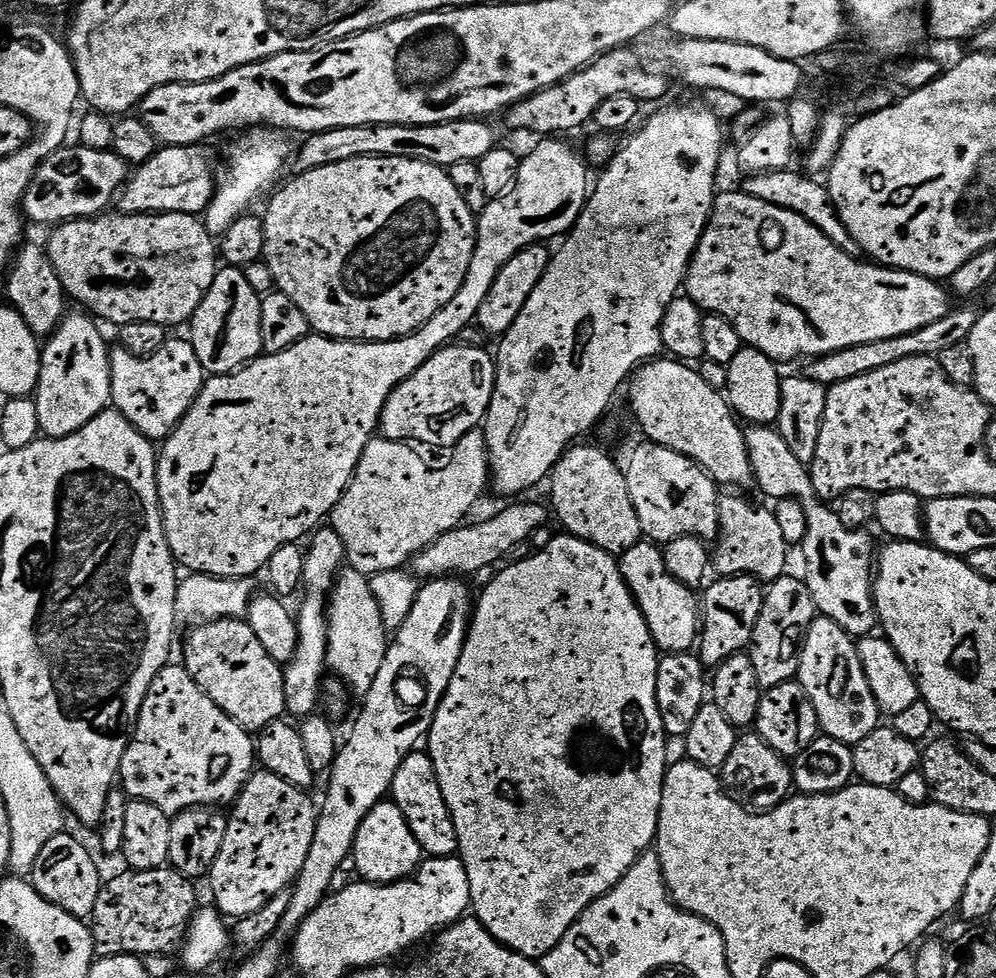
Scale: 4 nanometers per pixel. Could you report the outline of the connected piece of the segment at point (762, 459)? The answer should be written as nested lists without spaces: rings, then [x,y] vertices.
[[[745,427],[744,441],[750,454],[755,487],[760,487],[764,492],[772,492],[773,501],[795,498],[804,507],[808,532],[802,543],[805,572],[803,575],[816,603],[817,613],[838,622],[838,626],[842,626],[842,630],[846,630],[854,638],[873,635],[878,617],[872,599],[872,540],[867,536],[867,531],[848,527],[835,511],[832,513],[828,509],[829,505],[822,502],[814,490],[811,471],[786,446],[782,434],[775,427]]]

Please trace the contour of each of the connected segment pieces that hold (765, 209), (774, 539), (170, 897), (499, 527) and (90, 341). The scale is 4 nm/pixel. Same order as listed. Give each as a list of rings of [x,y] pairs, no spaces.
[[[743,190],[721,191],[712,201],[712,212],[708,215],[708,225],[704,228],[702,238],[694,250],[692,261],[688,264],[688,275],[682,288],[687,299],[694,301],[700,307],[701,313],[726,318],[726,322],[730,322],[730,326],[734,326],[734,330],[738,330],[741,341],[747,347],[756,348],[777,362],[796,360],[799,356],[815,358],[866,342],[882,342],[882,338],[898,338],[902,334],[922,330],[922,326],[930,326],[930,322],[938,322],[938,318],[942,318],[950,311],[949,289],[945,285],[944,289],[940,285],[943,283],[939,279],[919,276],[916,272],[903,272],[901,268],[886,268],[875,262],[863,264],[862,261],[863,259],[853,258],[850,254],[843,252],[830,238],[826,238],[826,234],[822,234],[822,230],[818,230],[818,226],[811,224],[802,214],[794,214],[794,210],[786,210],[777,204],[747,196]]]
[[[721,495],[720,528],[710,564],[720,576],[754,576],[761,582],[771,582],[785,575],[790,545],[782,536],[778,518],[771,507],[759,508],[747,500],[747,495]]]
[[[171,866],[155,868],[154,870],[125,870],[114,882],[104,884],[98,894],[98,902],[90,917],[93,941],[100,944],[112,954],[127,954],[129,956],[164,956],[176,947],[185,943],[186,937],[194,923],[198,911],[196,904],[197,885],[181,872]]]
[[[512,502],[509,508],[501,510],[497,516],[492,516],[489,520],[484,520],[481,524],[469,523],[467,526],[459,528],[451,528],[446,534],[442,534],[435,540],[433,544],[427,544],[420,552],[415,553],[414,560],[416,560],[416,568],[414,568],[415,575],[420,578],[440,578],[448,572],[451,568],[461,568],[464,572],[480,572],[483,568],[491,566],[495,560],[503,558],[507,552],[515,550],[519,544],[524,544],[544,523],[547,522],[548,516],[550,520],[550,512],[547,507],[544,508],[540,504],[516,504],[520,502]]]
[[[80,312],[74,313],[73,316],[68,314],[63,317],[55,332],[47,337],[40,353],[40,381],[36,387],[34,399],[38,406],[41,433],[53,440],[82,430],[86,422],[90,422],[109,407],[112,399],[112,379],[108,362],[110,344],[104,341],[104,336],[100,333],[99,326],[101,325],[91,315]]]

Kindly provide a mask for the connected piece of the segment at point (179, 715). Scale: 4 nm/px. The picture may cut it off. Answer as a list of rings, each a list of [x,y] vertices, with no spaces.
[[[183,667],[171,668],[161,668],[148,688],[140,713],[136,715],[119,775],[129,797],[143,798],[170,818],[188,808],[231,805],[258,764],[257,745],[248,729],[234,722],[232,716],[225,714],[206,693],[201,692]]]

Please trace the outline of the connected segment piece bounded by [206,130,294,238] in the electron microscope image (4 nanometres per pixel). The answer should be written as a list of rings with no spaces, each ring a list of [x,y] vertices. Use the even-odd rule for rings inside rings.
[[[256,130],[252,137],[237,150],[232,156],[232,169],[228,177],[215,189],[215,195],[210,200],[206,211],[206,227],[213,237],[219,238],[224,235],[230,226],[240,216],[249,211],[248,208],[272,183],[276,175],[284,168],[284,163],[289,163],[294,152],[294,144],[287,140],[287,135],[279,134],[277,131]],[[289,155],[289,156],[288,156]]]

